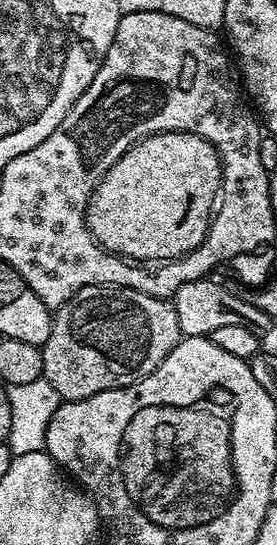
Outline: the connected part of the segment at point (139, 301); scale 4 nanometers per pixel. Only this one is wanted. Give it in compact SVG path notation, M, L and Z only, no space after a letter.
M94 285L77 291L54 314L53 331L41 346L43 376L63 401L85 399L145 379L181 339L170 300L120 285Z

